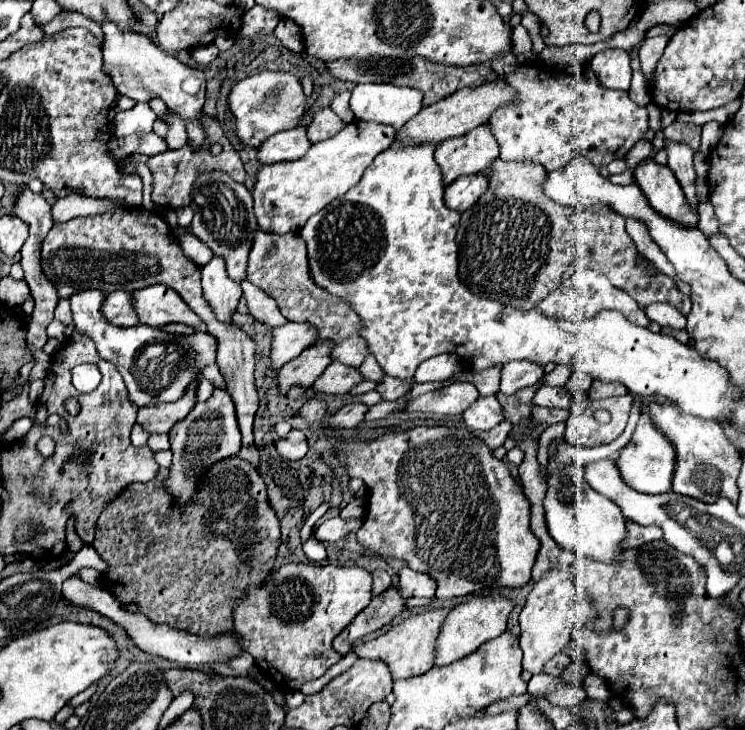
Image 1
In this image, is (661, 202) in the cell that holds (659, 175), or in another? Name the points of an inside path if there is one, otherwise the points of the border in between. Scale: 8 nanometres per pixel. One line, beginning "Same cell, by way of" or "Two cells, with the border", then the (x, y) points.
Same cell, by way of (665, 189)

